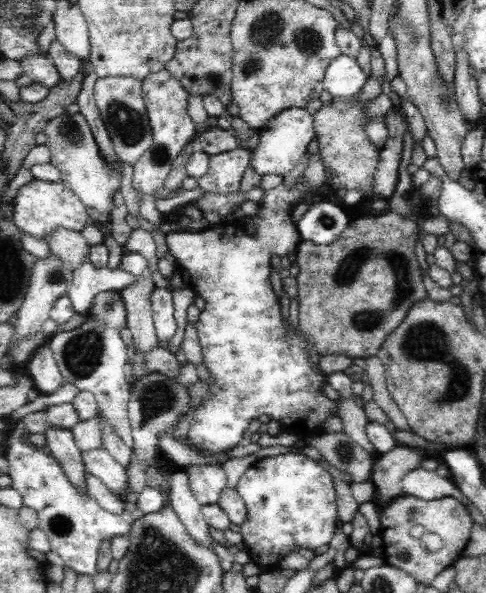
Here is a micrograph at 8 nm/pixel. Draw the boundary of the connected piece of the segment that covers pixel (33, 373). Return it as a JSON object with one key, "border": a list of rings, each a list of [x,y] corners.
{"border":[[[47,344],[35,351],[27,362],[26,369],[35,383],[35,389],[41,394],[54,393],[63,385],[63,375],[57,366],[53,351]]]}

